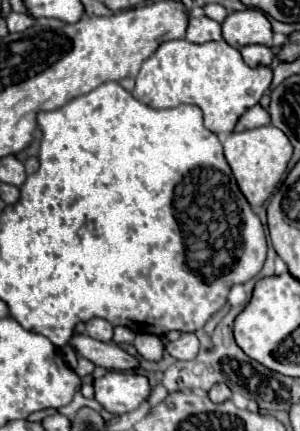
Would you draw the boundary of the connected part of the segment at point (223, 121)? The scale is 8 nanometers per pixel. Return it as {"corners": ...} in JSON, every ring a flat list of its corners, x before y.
{"corners":[[182,38,160,44,160,48,142,64,132,96,152,108,194,104,204,112,204,126,210,132,230,134,238,118,260,102,262,94,272,84,272,76,272,66,246,66,240,52,224,40,192,44]]}

